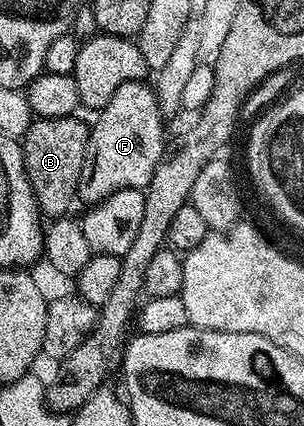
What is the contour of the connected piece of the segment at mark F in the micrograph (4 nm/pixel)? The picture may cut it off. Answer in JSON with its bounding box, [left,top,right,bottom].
[77,82,167,205]

